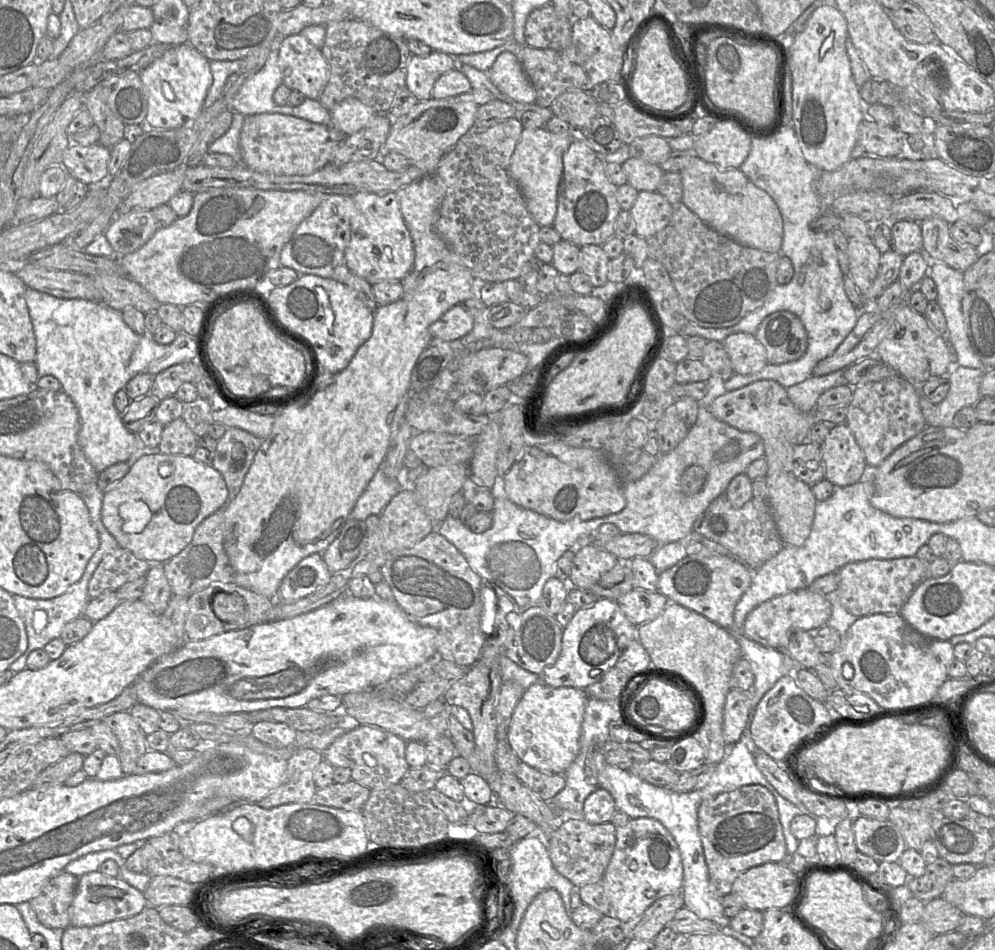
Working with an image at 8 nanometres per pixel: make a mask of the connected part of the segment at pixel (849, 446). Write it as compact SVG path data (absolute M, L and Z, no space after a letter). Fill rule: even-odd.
M846 423L831 425L831 430L820 448L824 479L835 487L846 487L859 482L867 476L868 468L871 468Z

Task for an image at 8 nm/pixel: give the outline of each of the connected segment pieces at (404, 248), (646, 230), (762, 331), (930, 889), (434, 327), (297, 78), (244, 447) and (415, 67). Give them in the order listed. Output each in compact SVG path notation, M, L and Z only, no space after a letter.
M358 192L351 197L356 214L350 221L350 240L344 251L349 271L371 285L382 281L402 280L414 265L414 247L396 192Z
M639 191L629 212L635 224L635 234L647 239L667 226L672 217L672 205L658 191Z
M789 311L767 316L754 334L764 347L770 364L784 364L800 359L808 346L802 321Z
M938 857L929 859L924 874L920 877L909 878L906 885L913 897L928 902L940 897L953 879L955 879L953 865Z
M458 304L445 312L430 326L432 338L448 342L460 340L473 328L474 320L463 304Z
M301 33L286 36L278 43L278 66L282 83L291 90L298 90L306 98L319 99L329 78L329 65L321 52Z
M237 427L227 428L225 434L218 440L211 465L225 480L228 489L228 502L234 500L238 495L244 478L253 462L256 452L262 444L262 441L263 439Z
M431 51L426 57L410 55L407 66L405 87L418 101L432 98L436 80L455 68L455 59L449 54Z

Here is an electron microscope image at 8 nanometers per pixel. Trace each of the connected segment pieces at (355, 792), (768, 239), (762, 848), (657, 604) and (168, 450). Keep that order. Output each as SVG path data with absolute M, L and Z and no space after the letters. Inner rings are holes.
M353 780L343 784L333 782L325 788L317 789L311 803L347 811L361 811L370 793L369 788Z
M694 154L689 164L679 173L682 180L681 201L705 224L742 246L780 254L783 242L783 221L779 208L772 197L755 186L739 168L721 169Z
M761 785L742 786L707 799L700 804L697 816L711 891L718 897L732 892L733 882L741 873L765 863L779 863L788 854L775 798Z
M634 589L617 600L626 618L636 627L659 616L670 603L658 590L649 592Z
M182 417L164 425L158 445L160 453L192 456L198 447L198 437Z

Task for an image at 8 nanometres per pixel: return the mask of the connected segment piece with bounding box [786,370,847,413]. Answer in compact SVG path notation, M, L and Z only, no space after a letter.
M838 370L823 376L811 376L805 381L786 388L788 397L801 412L808 413L817 406L817 400L826 390L847 385L844 370Z

